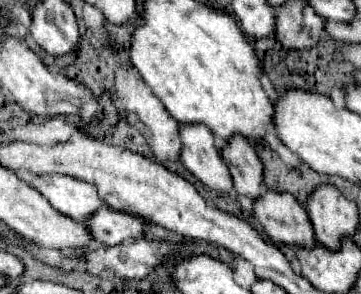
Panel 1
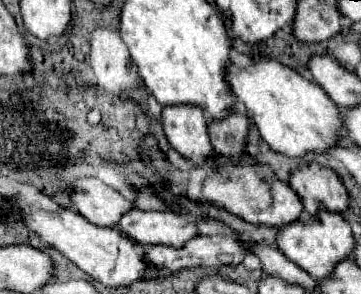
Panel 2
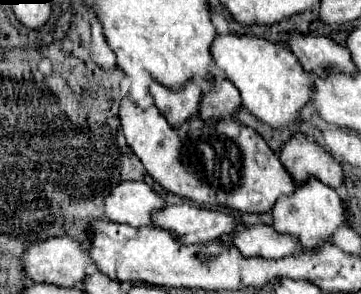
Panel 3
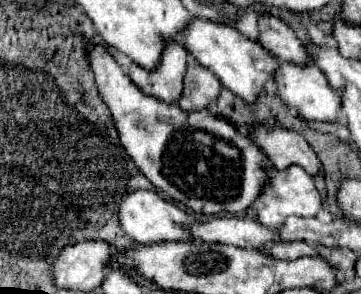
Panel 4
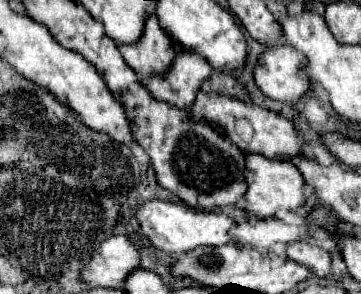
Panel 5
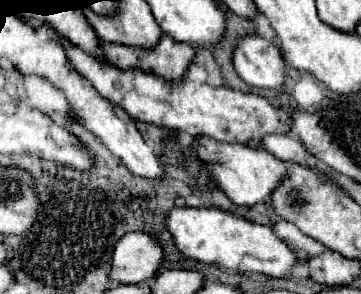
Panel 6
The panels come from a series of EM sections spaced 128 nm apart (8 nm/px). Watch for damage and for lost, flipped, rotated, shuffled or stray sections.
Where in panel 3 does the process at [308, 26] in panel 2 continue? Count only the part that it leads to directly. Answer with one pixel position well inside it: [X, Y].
[347, 1]

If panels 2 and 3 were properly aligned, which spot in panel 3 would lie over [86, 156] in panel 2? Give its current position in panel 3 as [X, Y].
[91, 150]

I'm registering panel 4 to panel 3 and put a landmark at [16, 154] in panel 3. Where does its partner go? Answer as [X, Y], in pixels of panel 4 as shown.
[21, 148]

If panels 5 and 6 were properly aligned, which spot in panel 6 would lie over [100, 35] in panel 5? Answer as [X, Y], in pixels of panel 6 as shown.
[100, 35]

